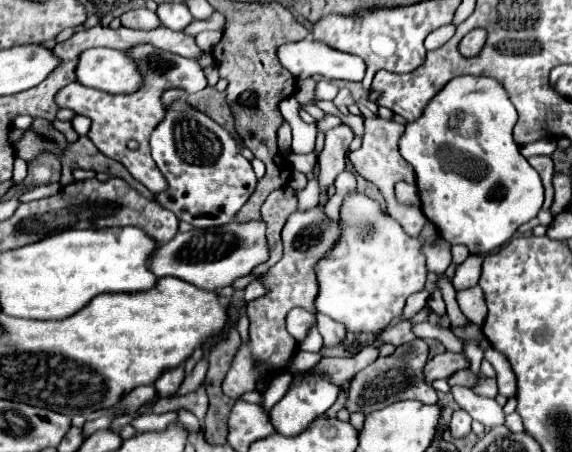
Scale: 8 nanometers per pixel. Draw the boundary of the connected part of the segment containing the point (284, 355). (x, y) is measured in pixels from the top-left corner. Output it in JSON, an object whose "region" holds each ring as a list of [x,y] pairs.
{"region":[[[310,208],[306,212],[294,212],[284,224],[282,230],[282,244],[284,254],[280,262],[276,262],[266,274],[262,274],[260,282],[266,288],[266,294],[248,302],[248,318],[250,330],[248,340],[240,344],[232,366],[222,382],[224,396],[238,400],[242,394],[256,390],[260,380],[266,380],[268,374],[278,374],[286,370],[290,358],[298,352],[298,342],[294,336],[288,334],[284,318],[286,314],[300,306],[306,310],[314,310],[314,298],[318,294],[314,264],[320,256],[328,252],[338,236],[338,222],[330,222],[322,208]]]}

